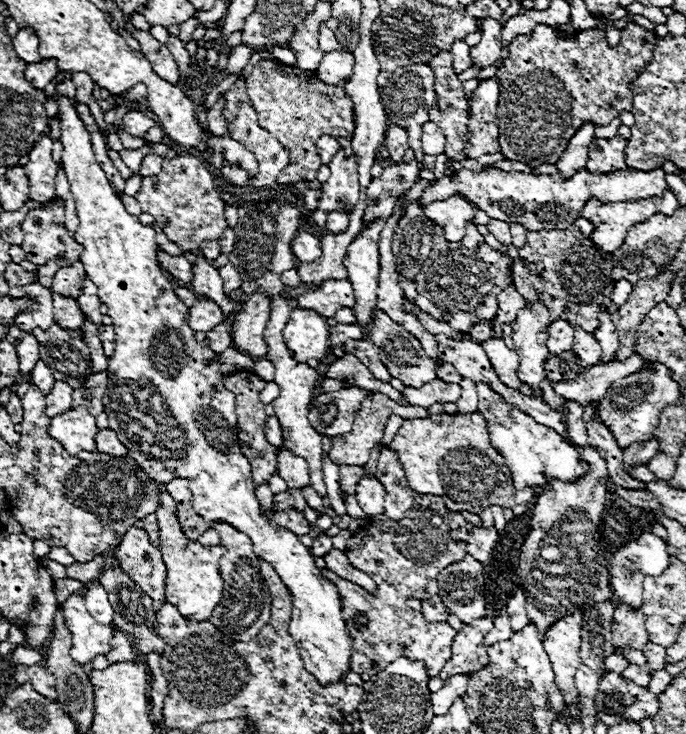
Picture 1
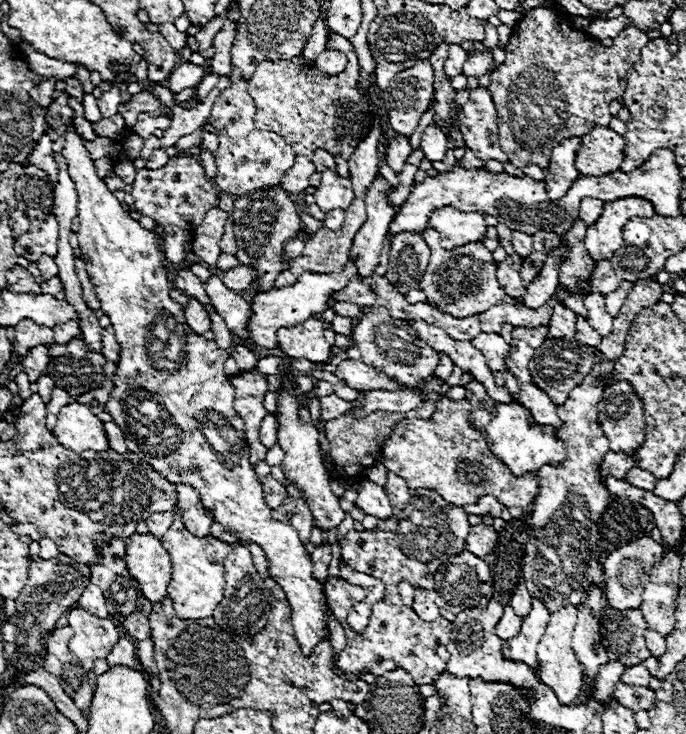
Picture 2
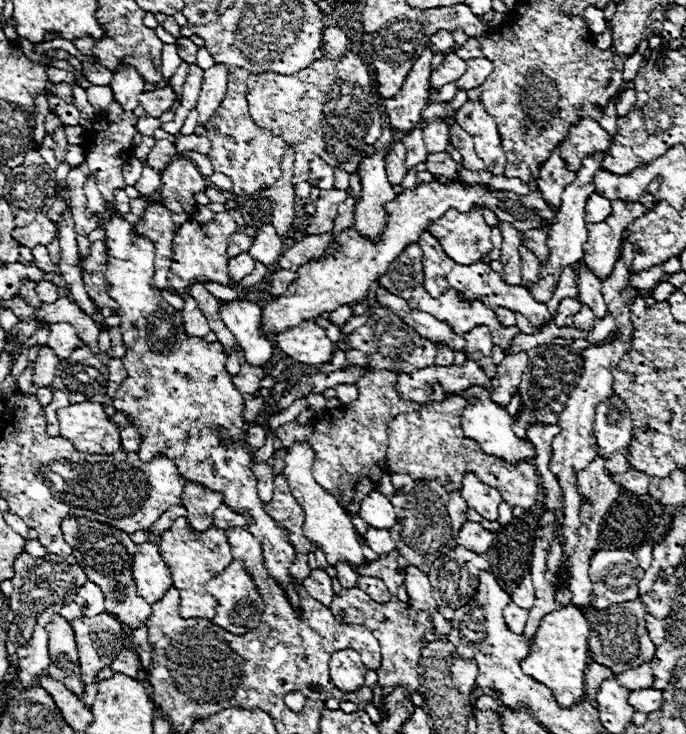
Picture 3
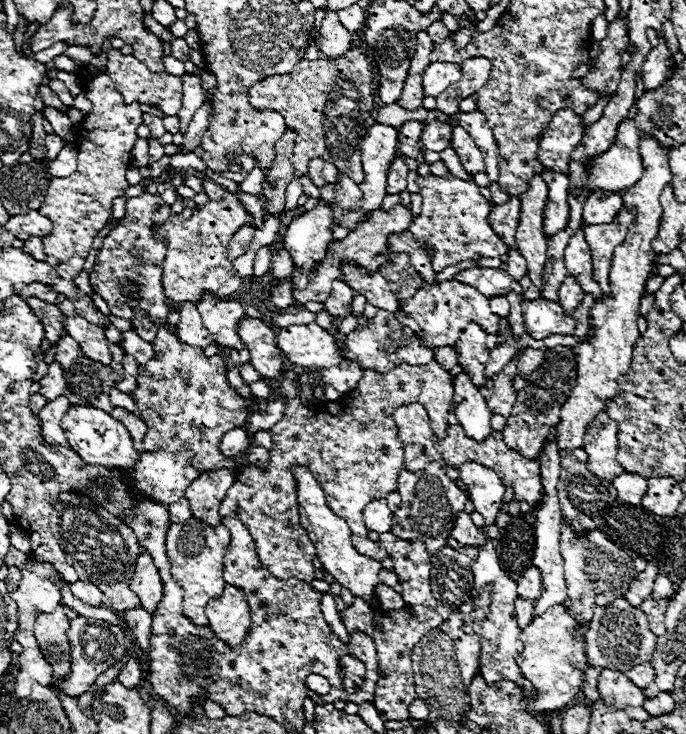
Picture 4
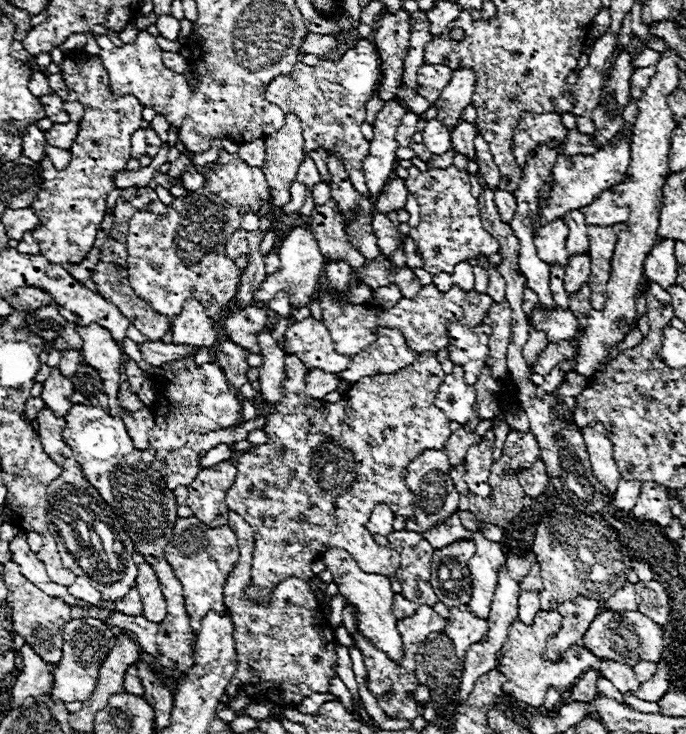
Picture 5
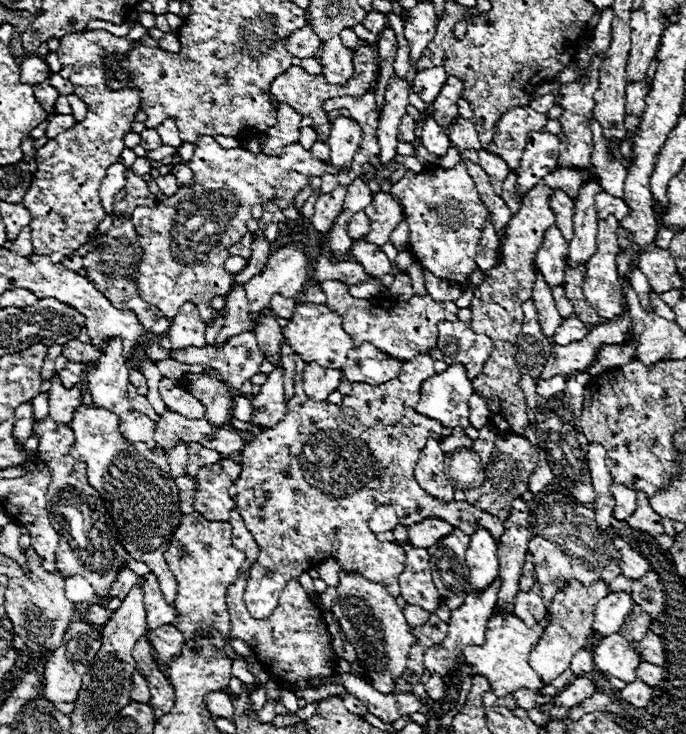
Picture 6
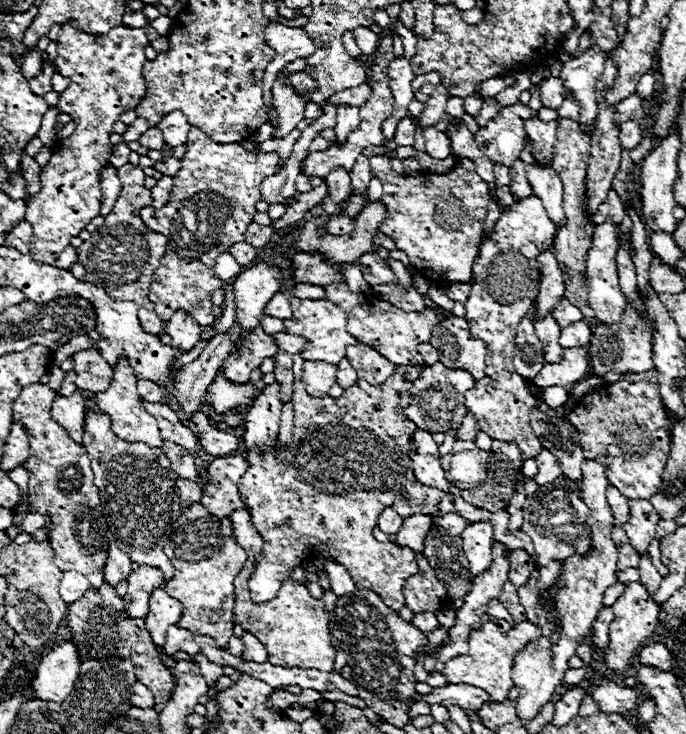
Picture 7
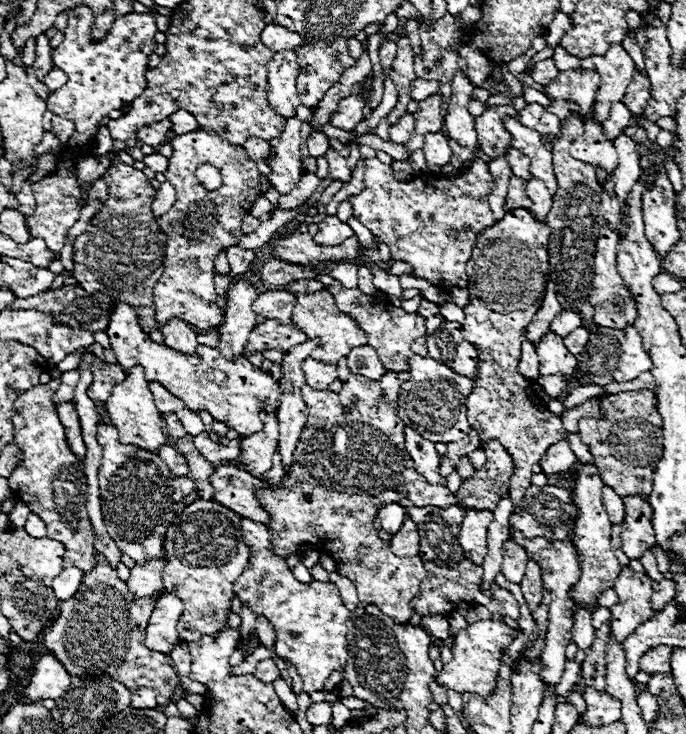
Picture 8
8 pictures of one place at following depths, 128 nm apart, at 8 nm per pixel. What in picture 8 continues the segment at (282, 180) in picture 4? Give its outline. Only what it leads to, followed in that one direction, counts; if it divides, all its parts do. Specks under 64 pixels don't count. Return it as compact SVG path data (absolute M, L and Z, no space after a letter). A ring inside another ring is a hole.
M294 50L276 52L268 64L268 104L274 112L292 118L296 106L300 106L298 90L296 90L298 62Z

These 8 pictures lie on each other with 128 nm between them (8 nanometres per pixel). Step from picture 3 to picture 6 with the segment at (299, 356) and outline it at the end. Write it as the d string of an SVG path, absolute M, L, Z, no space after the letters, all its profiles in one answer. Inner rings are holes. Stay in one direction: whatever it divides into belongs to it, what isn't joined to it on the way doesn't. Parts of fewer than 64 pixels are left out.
M296 304L294 316L282 328L286 342L292 346L296 354L302 356L304 362L318 362L324 368L344 368L348 360L348 352L354 348L352 338L342 328L342 316L326 308L326 304Z

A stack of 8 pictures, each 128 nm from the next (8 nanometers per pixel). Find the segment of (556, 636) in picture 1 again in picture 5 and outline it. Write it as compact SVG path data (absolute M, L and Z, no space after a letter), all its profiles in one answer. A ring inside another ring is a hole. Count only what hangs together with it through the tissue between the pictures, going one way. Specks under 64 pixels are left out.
M540 610L532 626L526 626L520 620L516 620L514 624L510 624L506 642L496 656L496 670L506 676L502 690L506 694L514 694L528 708L540 708L540 704L544 702L546 690L550 686L554 686L560 694L566 694L572 688L572 684L586 670L590 670L590 668L600 669L600 658L596 658L584 646L570 648L570 652L566 652L566 660L562 660L562 664L550 664L542 658L544 650L546 650L546 640L550 636L554 636L554 632L558 632L560 622L562 622L562 616L556 610Z

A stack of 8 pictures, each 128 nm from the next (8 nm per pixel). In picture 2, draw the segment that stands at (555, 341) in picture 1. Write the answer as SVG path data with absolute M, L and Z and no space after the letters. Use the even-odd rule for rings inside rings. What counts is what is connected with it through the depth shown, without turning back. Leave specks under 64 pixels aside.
M558 304L552 310L552 324L548 328L548 336L550 338L562 338L562 340L572 340L576 334L574 328L576 322L576 312L572 312L570 308Z

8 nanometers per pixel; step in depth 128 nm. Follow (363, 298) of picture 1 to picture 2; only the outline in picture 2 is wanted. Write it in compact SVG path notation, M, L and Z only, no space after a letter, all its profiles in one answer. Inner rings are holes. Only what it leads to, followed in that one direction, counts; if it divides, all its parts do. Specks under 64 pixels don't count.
M376 174L374 182L366 192L366 222L354 236L354 244L350 250L350 258L356 258L356 266L360 276L374 274L378 266L378 258L384 246L384 236L388 232L388 224L396 216L396 206L388 202L390 186L388 182Z

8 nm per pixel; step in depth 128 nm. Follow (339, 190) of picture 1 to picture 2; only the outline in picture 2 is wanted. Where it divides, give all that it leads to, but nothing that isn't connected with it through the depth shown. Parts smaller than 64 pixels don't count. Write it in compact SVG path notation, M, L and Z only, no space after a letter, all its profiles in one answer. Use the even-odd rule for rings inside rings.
M324 172L314 198L324 214L334 208L346 210L354 200L354 188L352 188L350 178L340 178L334 172Z

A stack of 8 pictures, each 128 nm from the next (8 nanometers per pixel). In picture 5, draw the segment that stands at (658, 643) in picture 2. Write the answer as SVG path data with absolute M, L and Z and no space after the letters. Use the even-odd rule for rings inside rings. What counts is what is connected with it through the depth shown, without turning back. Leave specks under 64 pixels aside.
M638 582L634 584L638 596L638 612L650 616L658 626L666 626L670 620L670 598L660 582Z

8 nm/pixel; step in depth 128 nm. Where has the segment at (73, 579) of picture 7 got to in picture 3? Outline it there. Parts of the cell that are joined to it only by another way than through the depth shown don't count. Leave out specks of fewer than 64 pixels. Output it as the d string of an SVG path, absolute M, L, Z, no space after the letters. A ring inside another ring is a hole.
M86 580L86 584L82 588L78 588L76 592L76 600L74 600L84 616L96 616L104 612L104 596L102 590L92 584L90 580Z

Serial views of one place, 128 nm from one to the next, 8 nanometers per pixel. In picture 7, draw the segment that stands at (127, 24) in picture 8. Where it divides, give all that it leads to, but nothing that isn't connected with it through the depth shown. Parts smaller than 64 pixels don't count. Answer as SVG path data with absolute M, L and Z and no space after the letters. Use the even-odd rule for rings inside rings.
M74 22L62 24L58 36L58 54L52 60L56 72L68 76L72 86L60 92L58 108L76 122L76 130L70 138L56 142L52 158L40 172L40 192L26 202L26 220L34 228L34 240L30 244L32 260L54 264L60 252L68 246L72 236L78 236L86 224L98 216L100 194L100 170L110 164L112 124L126 110L134 110L146 94L146 82L142 78L142 66L146 62L146 46L150 40L144 36L144 28L116 26L106 36L90 36L80 32Z

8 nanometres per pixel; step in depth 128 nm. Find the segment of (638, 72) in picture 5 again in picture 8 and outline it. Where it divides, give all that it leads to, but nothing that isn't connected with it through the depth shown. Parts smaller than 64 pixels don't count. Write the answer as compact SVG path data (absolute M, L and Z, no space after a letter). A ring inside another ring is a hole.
M620 102L612 104L610 116L608 116L608 120L604 124L604 130L602 130L604 136L614 140L622 132L622 128L630 124L630 120L632 120L632 114L630 114L630 110L624 104L620 104Z

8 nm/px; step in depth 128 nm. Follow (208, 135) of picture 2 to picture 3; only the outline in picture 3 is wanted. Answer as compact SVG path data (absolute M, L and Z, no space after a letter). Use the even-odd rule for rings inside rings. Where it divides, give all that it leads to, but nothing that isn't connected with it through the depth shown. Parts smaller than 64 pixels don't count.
M182 135L176 141L177 153L184 154L187 151L195 151L207 155L210 152L210 142L206 135Z

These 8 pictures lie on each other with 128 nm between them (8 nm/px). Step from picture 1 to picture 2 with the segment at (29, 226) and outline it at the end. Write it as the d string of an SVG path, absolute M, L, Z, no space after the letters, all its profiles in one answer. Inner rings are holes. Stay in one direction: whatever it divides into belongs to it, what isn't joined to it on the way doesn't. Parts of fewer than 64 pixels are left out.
M42 214L30 222L28 232L16 238L14 250L30 262L36 262L42 254L56 256L58 244L58 220L54 214Z

